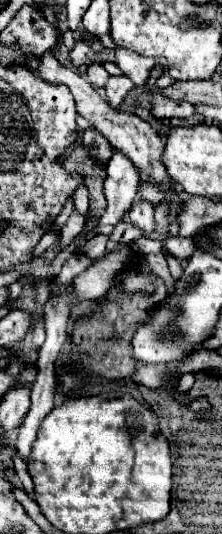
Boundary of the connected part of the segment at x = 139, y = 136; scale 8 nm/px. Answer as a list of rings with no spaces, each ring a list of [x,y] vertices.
[[[45,54],[43,58],[33,58],[29,56],[29,60],[25,60],[29,64],[29,68],[33,68],[37,74],[41,74],[45,80],[49,82],[63,82],[69,86],[73,98],[75,98],[75,106],[77,106],[77,114],[87,118],[89,122],[93,122],[93,126],[113,144],[115,150],[119,152],[125,152],[125,156],[135,164],[135,168],[139,168],[139,172],[147,174],[157,186],[165,186],[169,188],[173,182],[169,178],[169,174],[165,172],[165,166],[161,162],[161,154],[163,154],[163,148],[165,144],[161,142],[161,138],[155,134],[155,130],[151,128],[149,122],[141,120],[139,116],[131,114],[131,112],[121,112],[121,110],[115,110],[107,104],[107,100],[103,98],[103,94],[99,94],[97,88],[93,88],[89,84],[87,78],[83,78],[81,74],[61,66],[61,62],[57,58],[53,58],[51,54]]]

